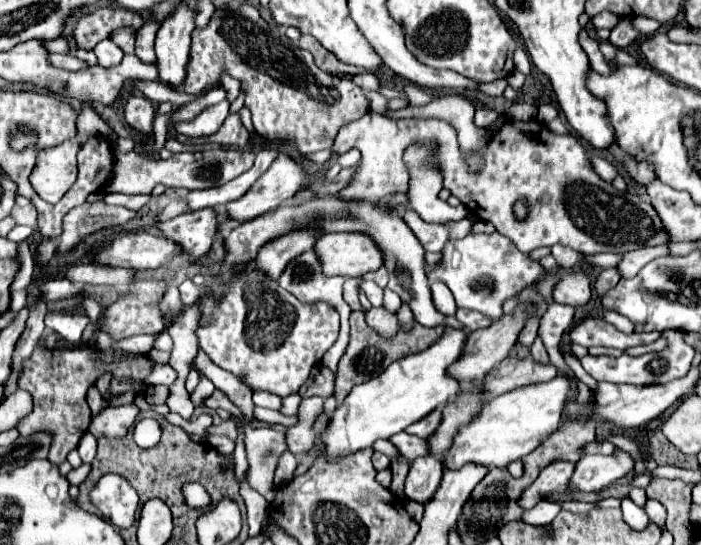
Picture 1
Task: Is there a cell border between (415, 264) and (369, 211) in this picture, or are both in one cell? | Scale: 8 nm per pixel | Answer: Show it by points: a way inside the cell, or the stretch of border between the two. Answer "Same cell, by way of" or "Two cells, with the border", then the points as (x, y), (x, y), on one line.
Same cell, by way of (392, 239)

